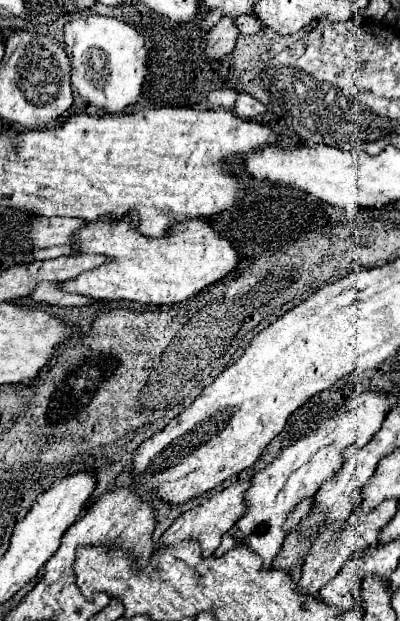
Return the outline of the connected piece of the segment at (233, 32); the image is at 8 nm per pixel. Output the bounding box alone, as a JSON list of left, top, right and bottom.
[206,16,240,60]

